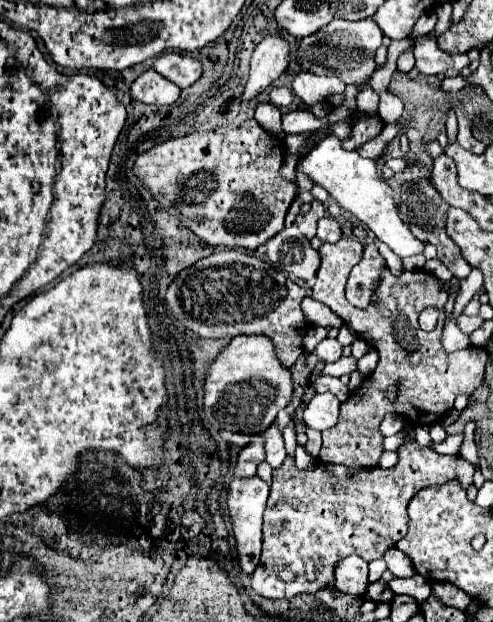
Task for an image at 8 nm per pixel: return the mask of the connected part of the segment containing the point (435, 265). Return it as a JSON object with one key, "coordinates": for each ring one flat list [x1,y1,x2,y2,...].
{"coordinates":[[436,257,436,259,430,259,430,261,426,261,426,265,424,265,424,271,428,271,428,273,432,273,432,275,436,275,438,279,442,279,442,281,450,281,454,275,450,273,450,269,446,269,444,267,444,263]]}

